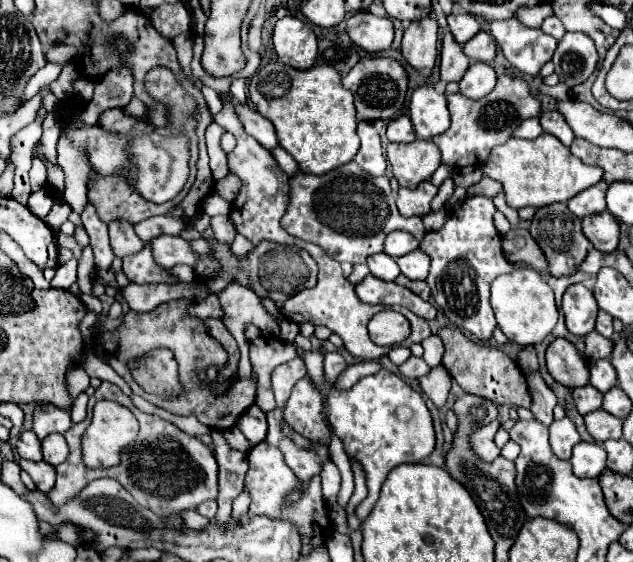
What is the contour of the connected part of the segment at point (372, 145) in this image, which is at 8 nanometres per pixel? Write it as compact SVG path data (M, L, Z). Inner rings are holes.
M360 121L358 123L358 137L360 137L362 145L360 145L360 151L354 157L354 161L366 173L372 173L376 177L384 175L384 171L386 171L386 159L384 159L384 153L382 153L378 131L372 127L372 123Z

